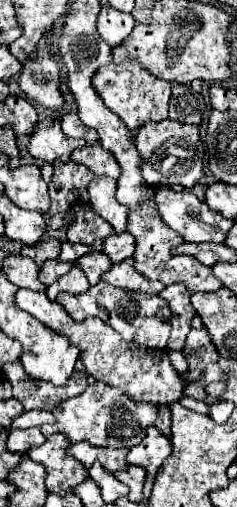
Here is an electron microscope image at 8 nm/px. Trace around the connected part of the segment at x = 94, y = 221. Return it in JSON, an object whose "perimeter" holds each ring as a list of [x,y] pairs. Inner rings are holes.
{"perimeter":[[[81,209],[75,213],[73,223],[69,225],[67,241],[85,243],[85,245],[93,247],[95,251],[99,251],[103,245],[103,239],[111,233],[113,233],[113,227],[109,227],[109,223],[103,217],[99,217],[91,209],[89,211]]]}

